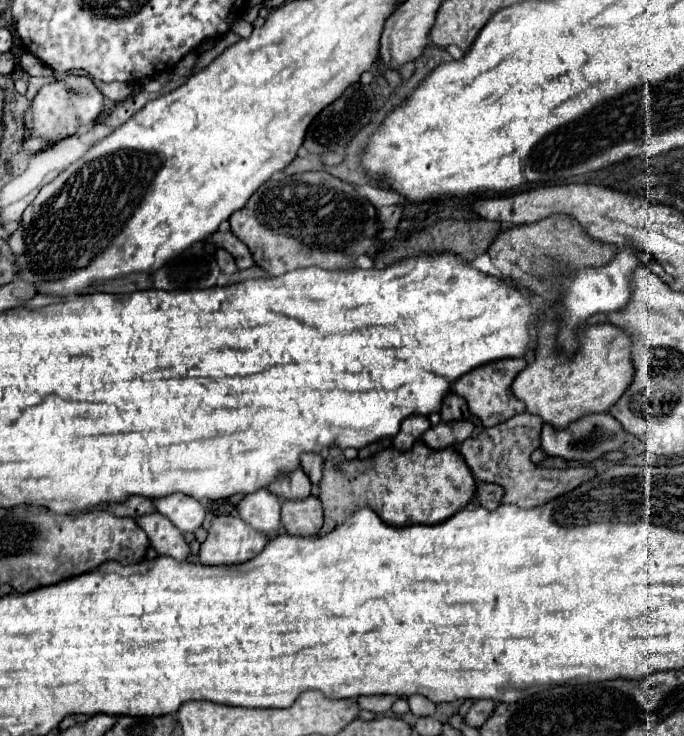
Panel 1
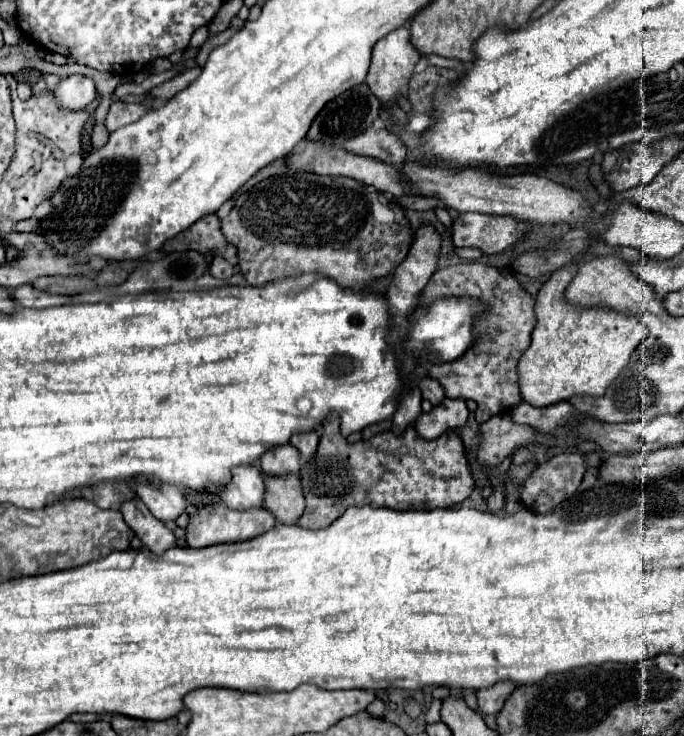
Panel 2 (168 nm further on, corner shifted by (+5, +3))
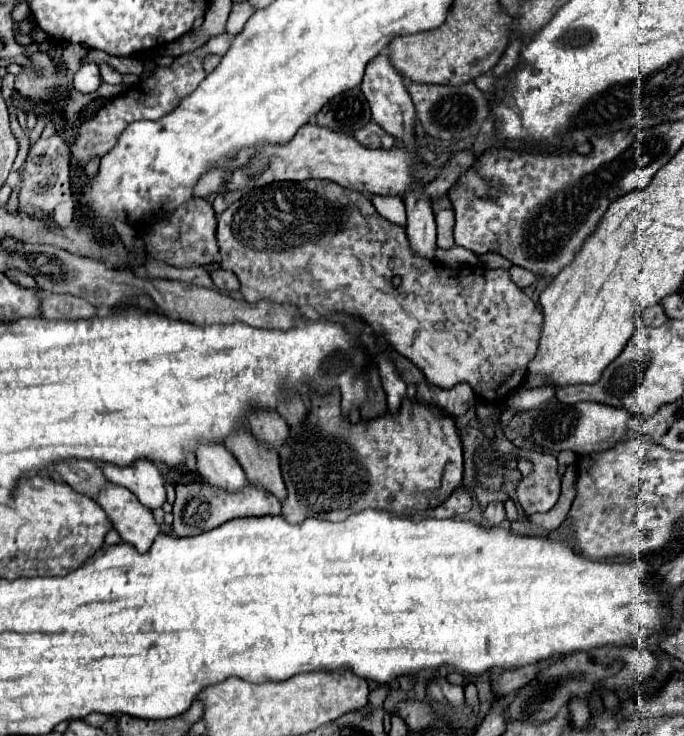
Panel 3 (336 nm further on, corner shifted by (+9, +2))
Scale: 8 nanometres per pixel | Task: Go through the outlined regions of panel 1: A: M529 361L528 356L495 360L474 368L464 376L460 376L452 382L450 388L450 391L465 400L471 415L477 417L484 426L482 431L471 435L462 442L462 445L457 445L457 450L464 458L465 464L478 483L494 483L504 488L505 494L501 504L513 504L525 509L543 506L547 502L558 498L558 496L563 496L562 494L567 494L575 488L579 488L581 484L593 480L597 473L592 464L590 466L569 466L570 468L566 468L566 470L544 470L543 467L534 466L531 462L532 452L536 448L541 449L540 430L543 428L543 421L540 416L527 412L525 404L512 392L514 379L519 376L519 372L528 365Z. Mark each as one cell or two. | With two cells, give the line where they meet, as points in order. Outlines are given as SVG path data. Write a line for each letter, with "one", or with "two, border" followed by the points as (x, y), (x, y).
A: two, border (525, 411), (512, 415), (502, 423), (484, 427)

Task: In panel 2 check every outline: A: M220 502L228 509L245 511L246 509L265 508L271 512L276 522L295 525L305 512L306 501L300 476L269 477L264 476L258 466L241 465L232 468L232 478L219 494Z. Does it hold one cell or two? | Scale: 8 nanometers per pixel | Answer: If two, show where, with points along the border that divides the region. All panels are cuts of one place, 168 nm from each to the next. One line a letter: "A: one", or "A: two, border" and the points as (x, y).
A: two, border (264, 476), (265, 496), (262, 502), (264, 507)

